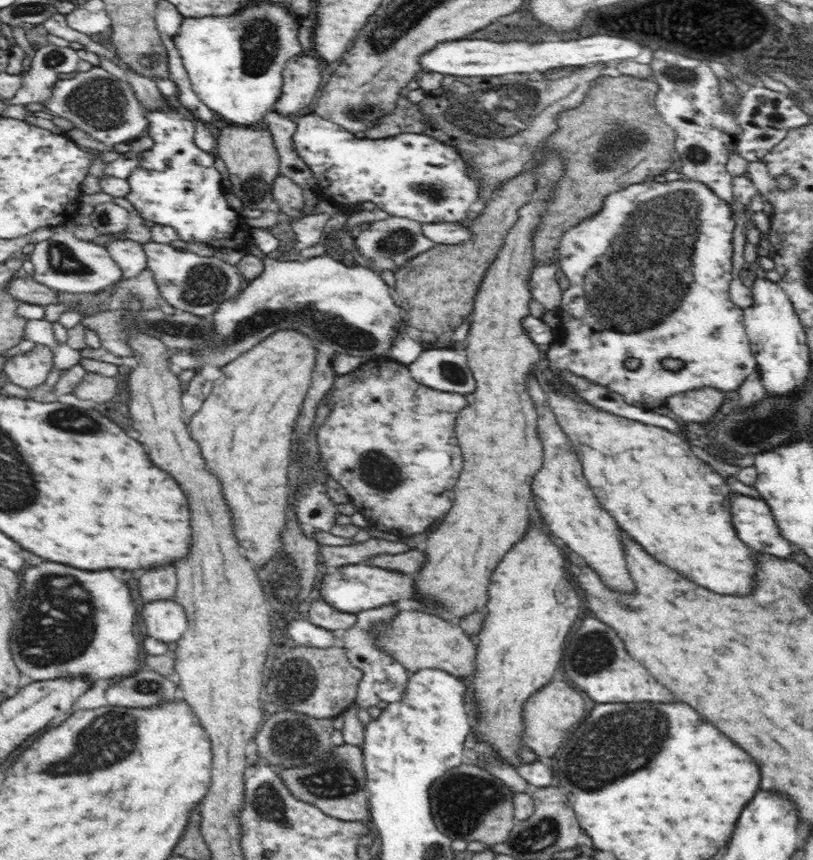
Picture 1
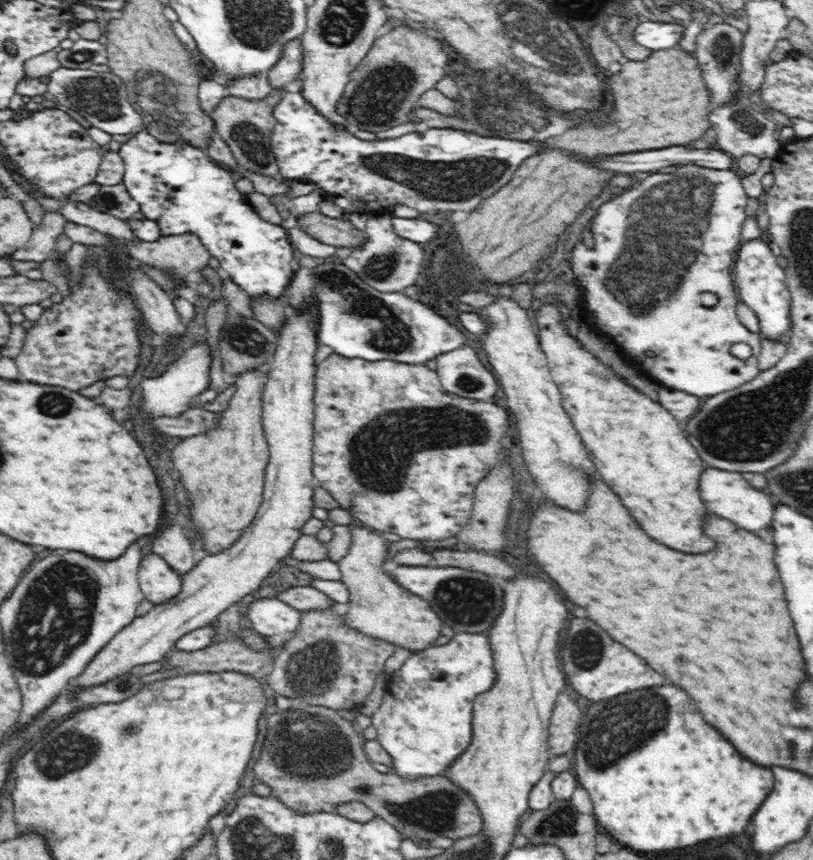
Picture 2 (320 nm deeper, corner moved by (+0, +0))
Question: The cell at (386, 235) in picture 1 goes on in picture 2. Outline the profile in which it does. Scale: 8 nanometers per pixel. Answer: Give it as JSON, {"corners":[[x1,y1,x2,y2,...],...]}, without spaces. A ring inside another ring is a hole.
{"corners":[[370,215,364,231,366,242,359,248,354,248,350,256,343,259,342,262,366,284,380,292,402,292,404,288,412,286,416,278,418,280,424,278,426,269,422,268,422,264,426,262,424,250,417,242,398,236,394,232,390,216]]}

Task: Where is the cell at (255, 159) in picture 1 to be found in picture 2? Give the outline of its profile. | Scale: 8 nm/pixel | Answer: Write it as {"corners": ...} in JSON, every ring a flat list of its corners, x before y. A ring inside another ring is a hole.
{"corners":[[272,88,269,95,254,100,227,94,208,115,214,119,217,133,224,136,228,145,234,148,228,130,232,132,238,124,252,124,262,134,271,134,277,123,273,117,273,110,281,99,278,92,280,89]]}

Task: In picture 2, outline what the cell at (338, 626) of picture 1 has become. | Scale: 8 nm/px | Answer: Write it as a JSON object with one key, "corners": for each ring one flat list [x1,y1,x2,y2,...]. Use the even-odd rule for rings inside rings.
{"corners":[[293,586,284,591,275,592,275,596,299,611,324,610,334,604,324,592,307,586]]}

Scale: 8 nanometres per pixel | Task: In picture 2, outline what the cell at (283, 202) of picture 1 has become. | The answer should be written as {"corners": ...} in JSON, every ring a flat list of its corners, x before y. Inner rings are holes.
{"corners":[[318,210,302,215,297,226,322,244,338,248,359,248,366,242,364,230,354,227,350,221,322,215]]}

